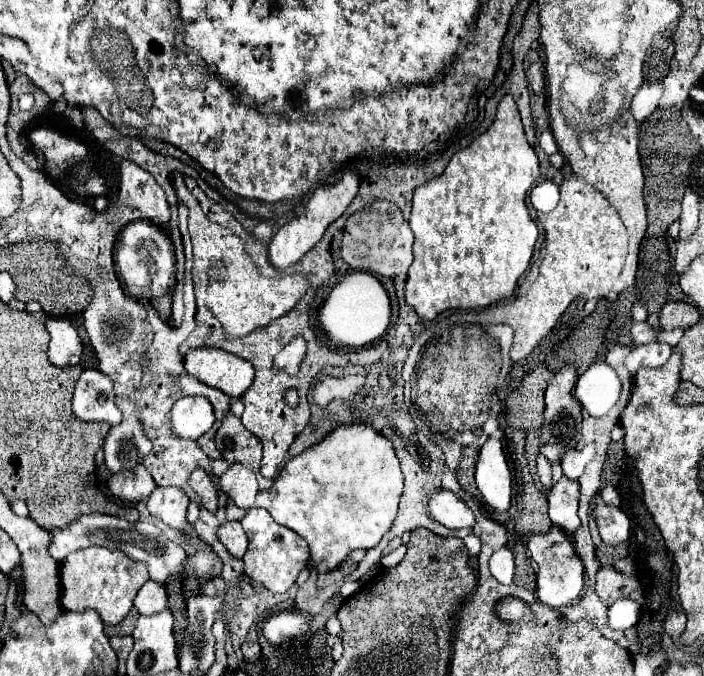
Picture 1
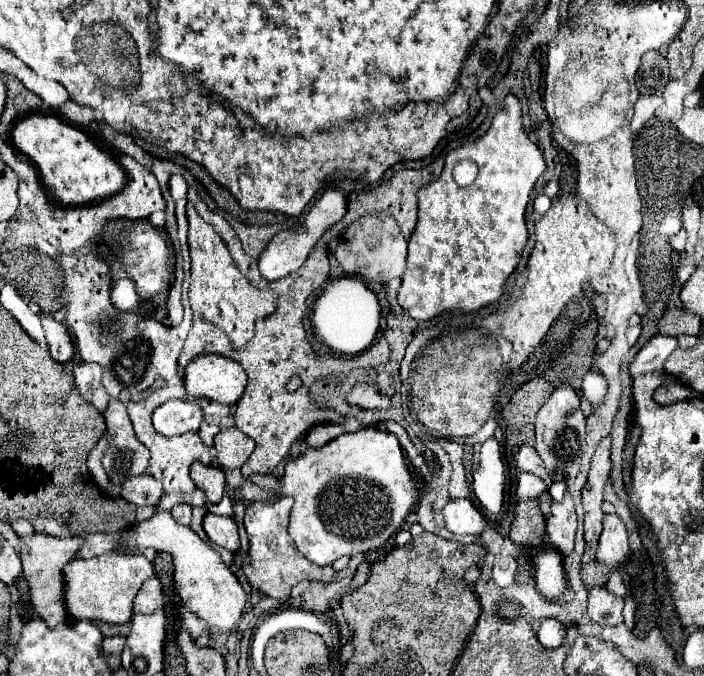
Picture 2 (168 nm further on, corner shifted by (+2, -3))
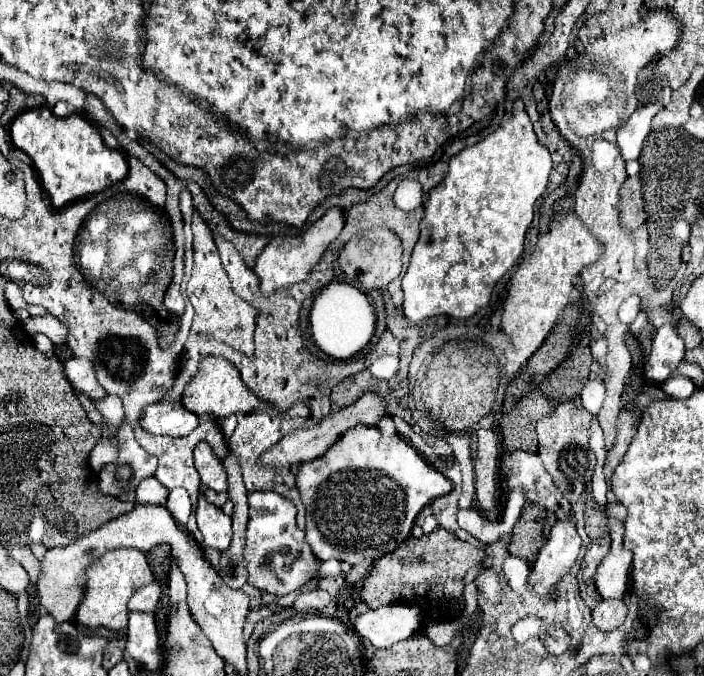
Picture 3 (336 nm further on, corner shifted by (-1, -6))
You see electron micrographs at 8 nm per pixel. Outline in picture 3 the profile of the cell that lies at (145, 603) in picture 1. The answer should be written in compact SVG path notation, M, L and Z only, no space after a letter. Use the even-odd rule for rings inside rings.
M151 582L145 588L139 588L131 600L129 600L129 610L131 612L155 612L157 602L161 596L161 588L157 582Z

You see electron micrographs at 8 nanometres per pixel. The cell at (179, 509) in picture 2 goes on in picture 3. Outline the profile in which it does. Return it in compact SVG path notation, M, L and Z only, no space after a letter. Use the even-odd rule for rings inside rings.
M175 488L175 490L171 490L165 508L173 514L173 518L175 518L177 524L185 526L189 514L191 514L191 500L189 500L187 490L183 490L183 488Z

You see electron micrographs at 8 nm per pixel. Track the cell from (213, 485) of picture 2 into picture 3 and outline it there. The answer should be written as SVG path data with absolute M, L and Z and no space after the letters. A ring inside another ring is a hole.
M199 442L195 446L195 468L201 476L201 484L215 490L225 492L227 490L227 474L221 466L221 460L213 456L209 444Z

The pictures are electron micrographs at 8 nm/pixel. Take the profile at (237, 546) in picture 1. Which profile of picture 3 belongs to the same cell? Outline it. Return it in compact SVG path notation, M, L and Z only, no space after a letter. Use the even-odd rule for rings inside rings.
M203 494L199 496L195 514L197 514L197 526L203 534L205 546L217 548L221 552L227 550L231 544L231 516L223 514L221 508L207 504Z

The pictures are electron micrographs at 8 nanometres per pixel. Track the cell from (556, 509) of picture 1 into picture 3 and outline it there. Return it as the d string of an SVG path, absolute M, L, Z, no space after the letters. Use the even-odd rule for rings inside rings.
M557 522L545 546L539 550L535 566L529 574L529 584L539 596L547 596L551 586L569 572L575 564L581 548L581 538L577 536L573 522Z

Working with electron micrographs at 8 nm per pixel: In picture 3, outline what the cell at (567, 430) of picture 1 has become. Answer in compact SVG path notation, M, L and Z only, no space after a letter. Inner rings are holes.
M567 400L557 406L557 410L537 422L537 438L539 438L539 456L551 474L555 486L563 492L563 496L575 504L585 492L585 486L591 482L591 474L595 468L595 454L589 450L589 422L591 414L579 406L575 400Z

